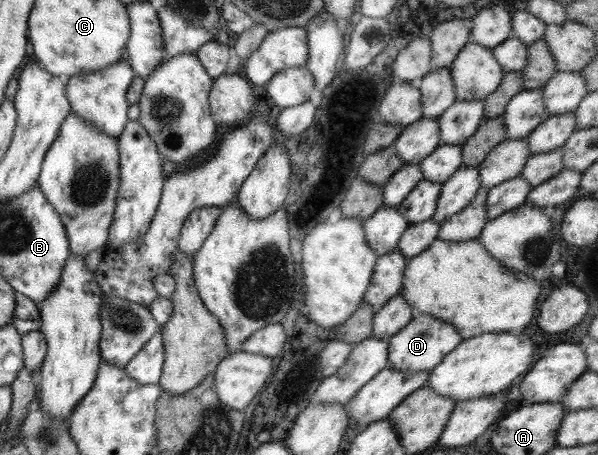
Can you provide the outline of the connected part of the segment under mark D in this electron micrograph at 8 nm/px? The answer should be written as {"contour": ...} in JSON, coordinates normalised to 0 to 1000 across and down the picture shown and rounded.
{"contour":[[[692,692],[674,723],[667,723],[647,747],[647,807],[664,815],[716,820],[741,789],[741,782],[758,771],[771,747],[768,727],[751,710],[721,692]]]}

